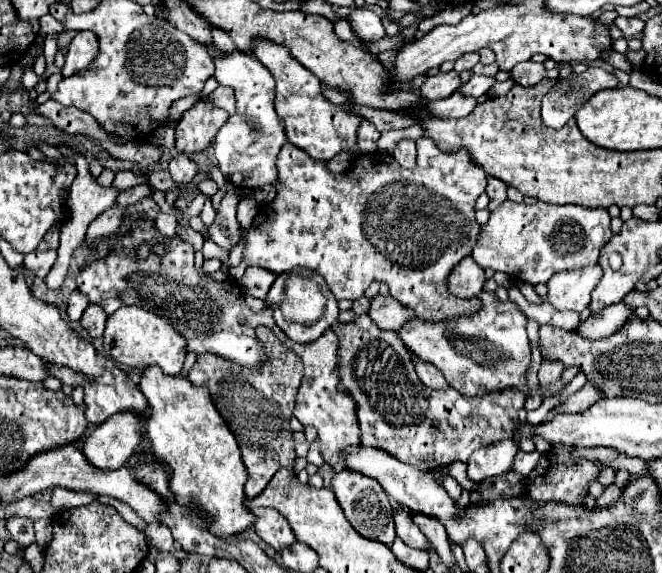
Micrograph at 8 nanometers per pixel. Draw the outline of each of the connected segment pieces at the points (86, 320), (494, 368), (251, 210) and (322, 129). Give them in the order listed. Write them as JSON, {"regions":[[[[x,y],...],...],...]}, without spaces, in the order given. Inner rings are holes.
{"regions":[[[[90,305],[84,315],[80,317],[80,325],[82,329],[86,329],[90,333],[90,337],[102,337],[104,333],[104,325],[106,325],[106,313],[98,307],[98,305]]],[[[484,291],[478,299],[484,301],[484,309],[480,309],[476,317],[460,317],[460,321],[440,321],[436,325],[432,325],[432,321],[414,319],[404,325],[398,335],[410,351],[414,351],[420,359],[436,365],[444,373],[448,385],[466,397],[486,395],[504,389],[516,389],[524,395],[530,395],[530,387],[526,381],[526,373],[530,369],[530,341],[526,335],[526,317],[512,301],[498,301],[494,293]]],[[[252,197],[241,198],[237,206],[236,218],[243,232],[251,226],[254,218],[259,212],[260,206]]],[[[256,41],[252,45],[256,59],[272,73],[276,81],[276,113],[286,127],[286,137],[292,145],[306,151],[310,157],[320,161],[330,161],[340,151],[354,151],[358,141],[360,117],[352,117],[352,113],[344,113],[342,105],[328,103],[320,89],[320,81],[304,69],[288,49],[280,49],[280,45],[272,45],[272,41]]]]}

